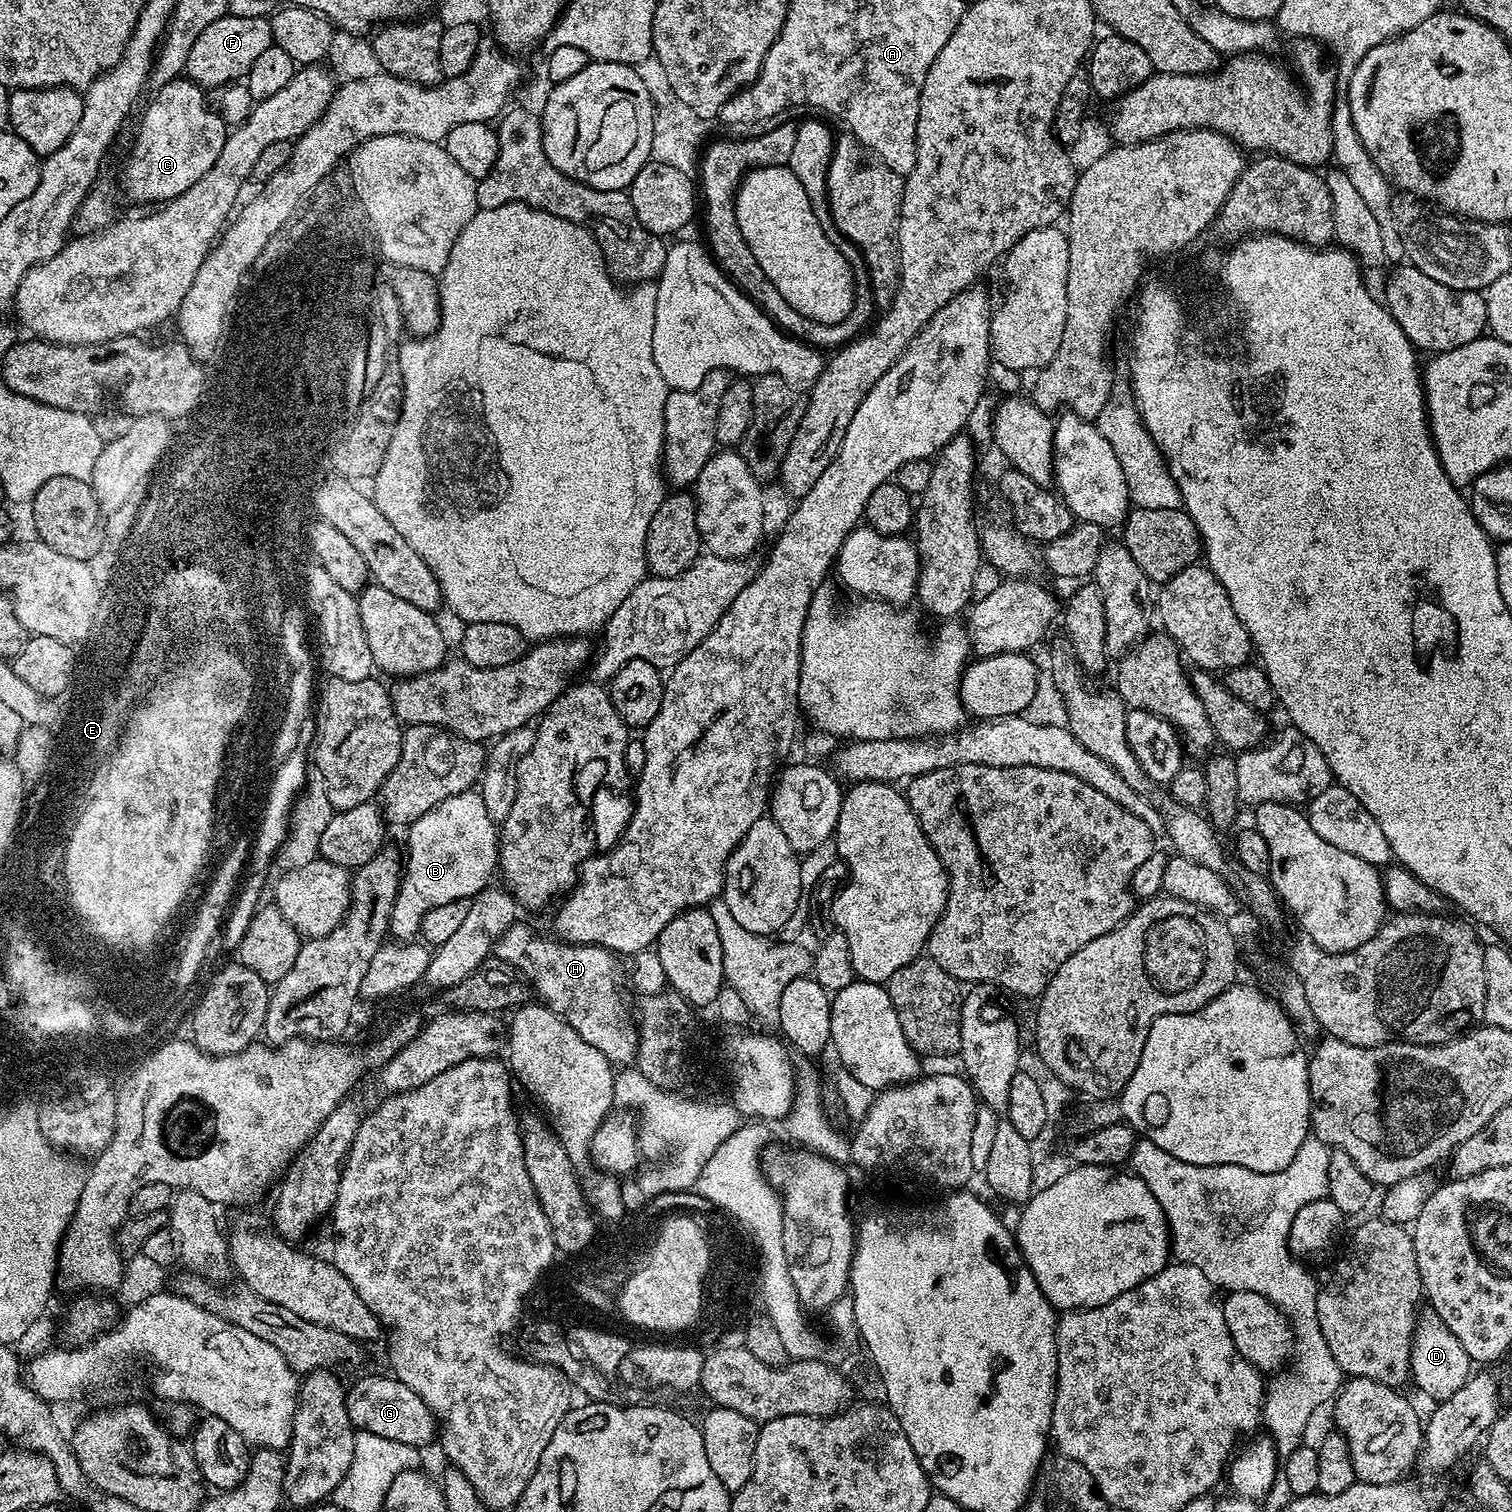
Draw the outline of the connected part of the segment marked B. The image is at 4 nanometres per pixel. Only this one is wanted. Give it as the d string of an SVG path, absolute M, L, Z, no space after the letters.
M479 791L454 794L438 802L432 810L412 822L407 832L408 852L406 848L398 898L390 918L391 935L400 942L408 942L420 936L422 918L434 910L434 906L446 906L446 902L472 898L483 891L492 880L492 872L494 876L498 868L498 824L490 818L490 814L486 814L486 802L482 802Z

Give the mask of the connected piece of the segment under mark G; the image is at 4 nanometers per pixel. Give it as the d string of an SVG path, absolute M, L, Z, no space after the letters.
M366 1376L350 1384L347 1394L347 1414L353 1427L377 1434L390 1441L402 1442L415 1448L435 1441L438 1434L438 1421L420 1395L415 1394L405 1383L395 1377Z

